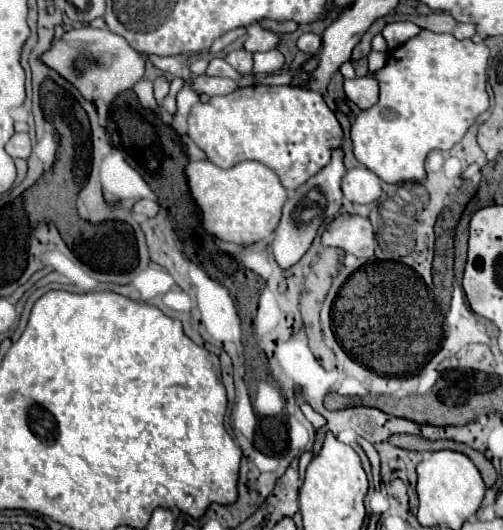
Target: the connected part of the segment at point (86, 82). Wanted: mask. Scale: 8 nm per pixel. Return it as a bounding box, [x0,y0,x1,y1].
[42,26,146,102]

